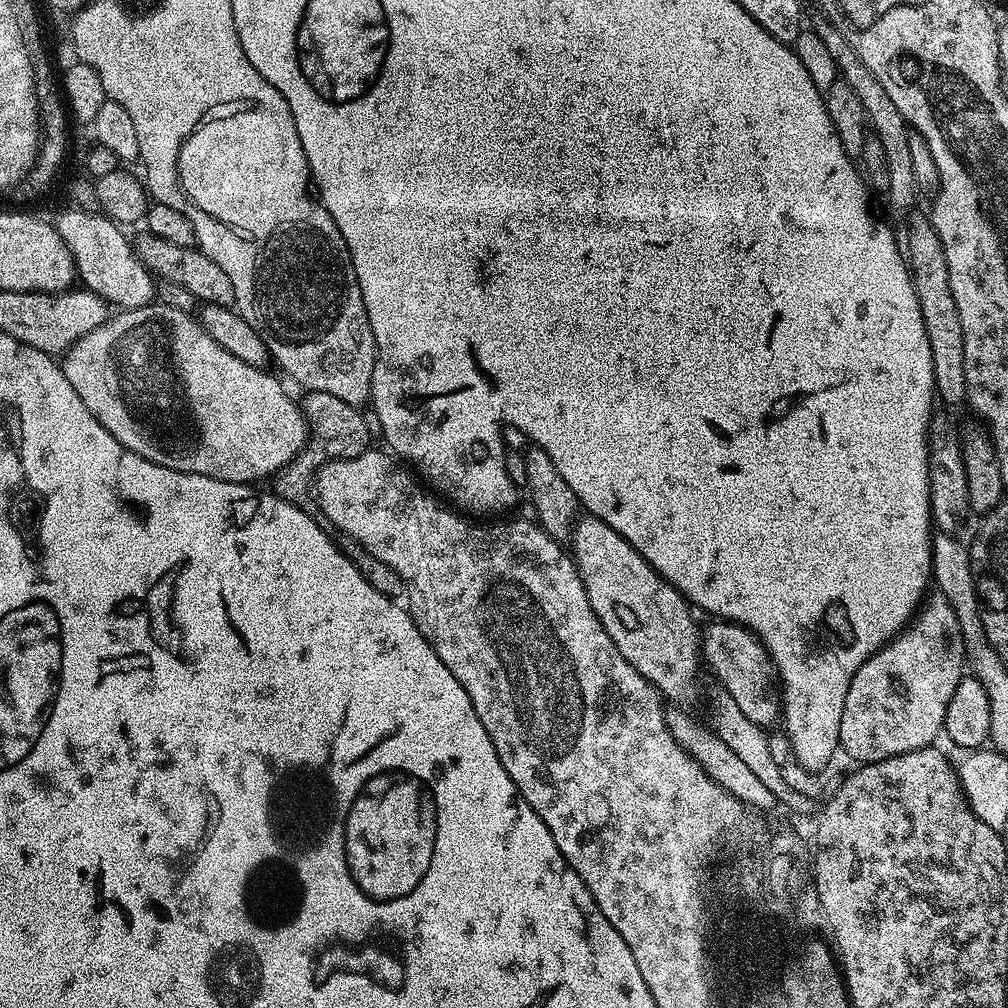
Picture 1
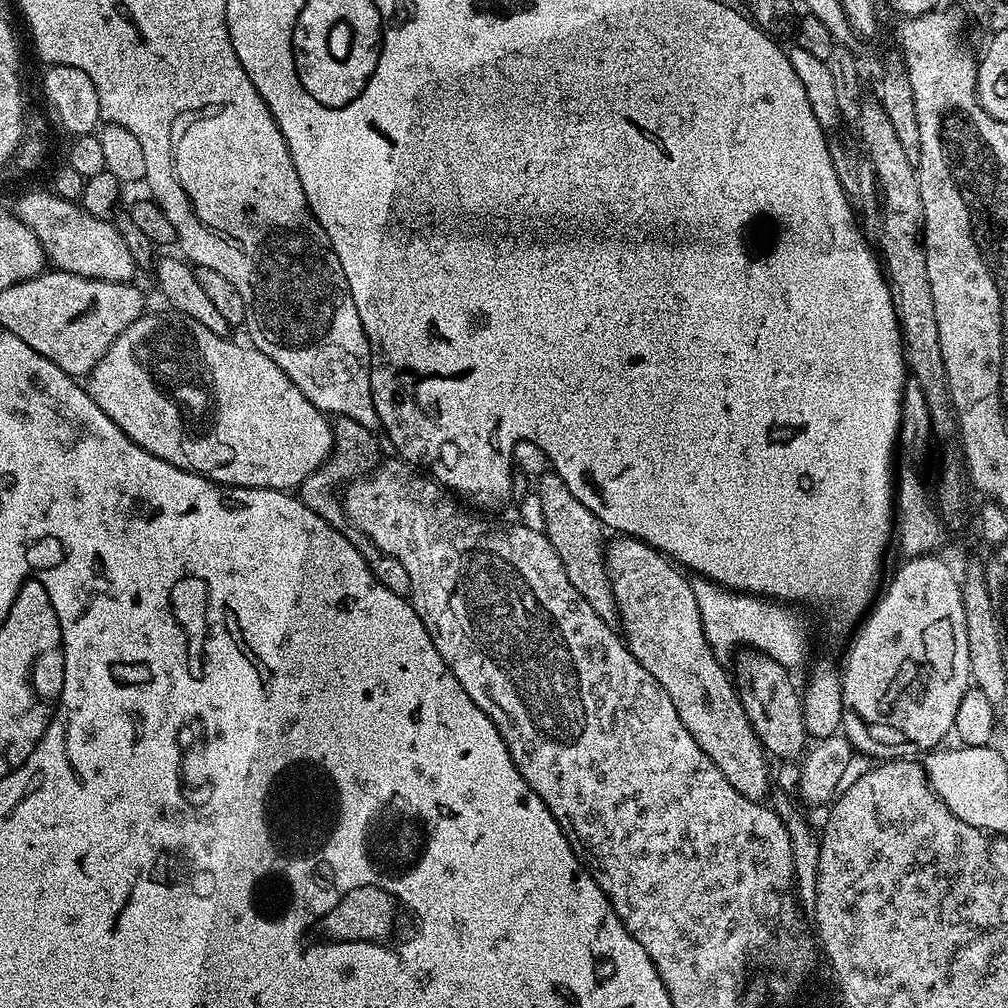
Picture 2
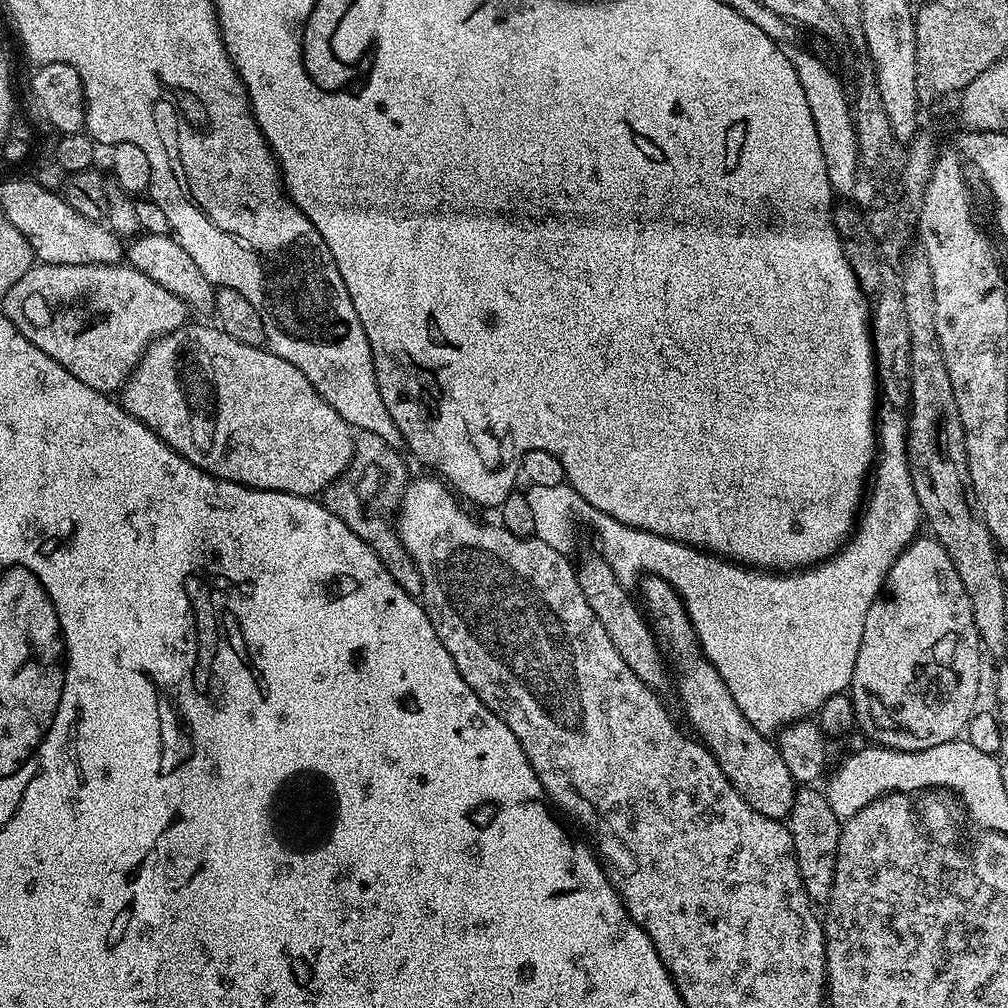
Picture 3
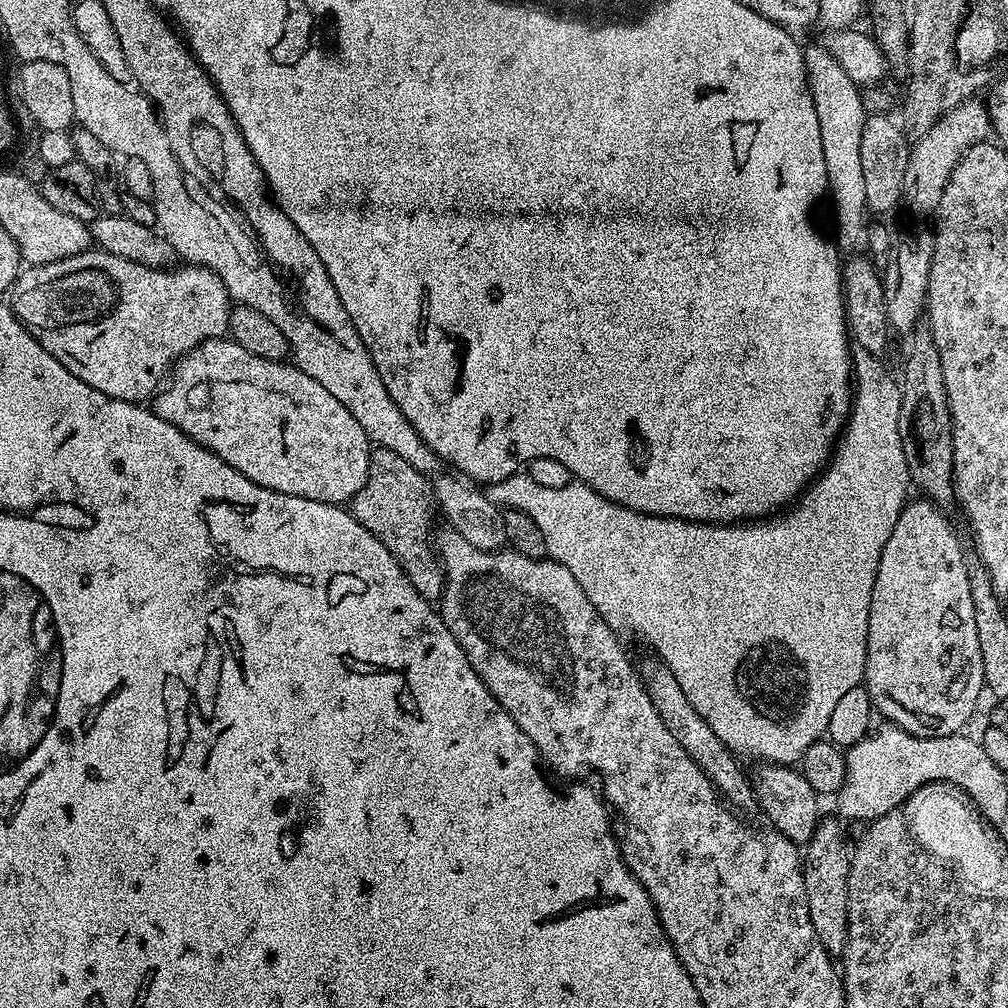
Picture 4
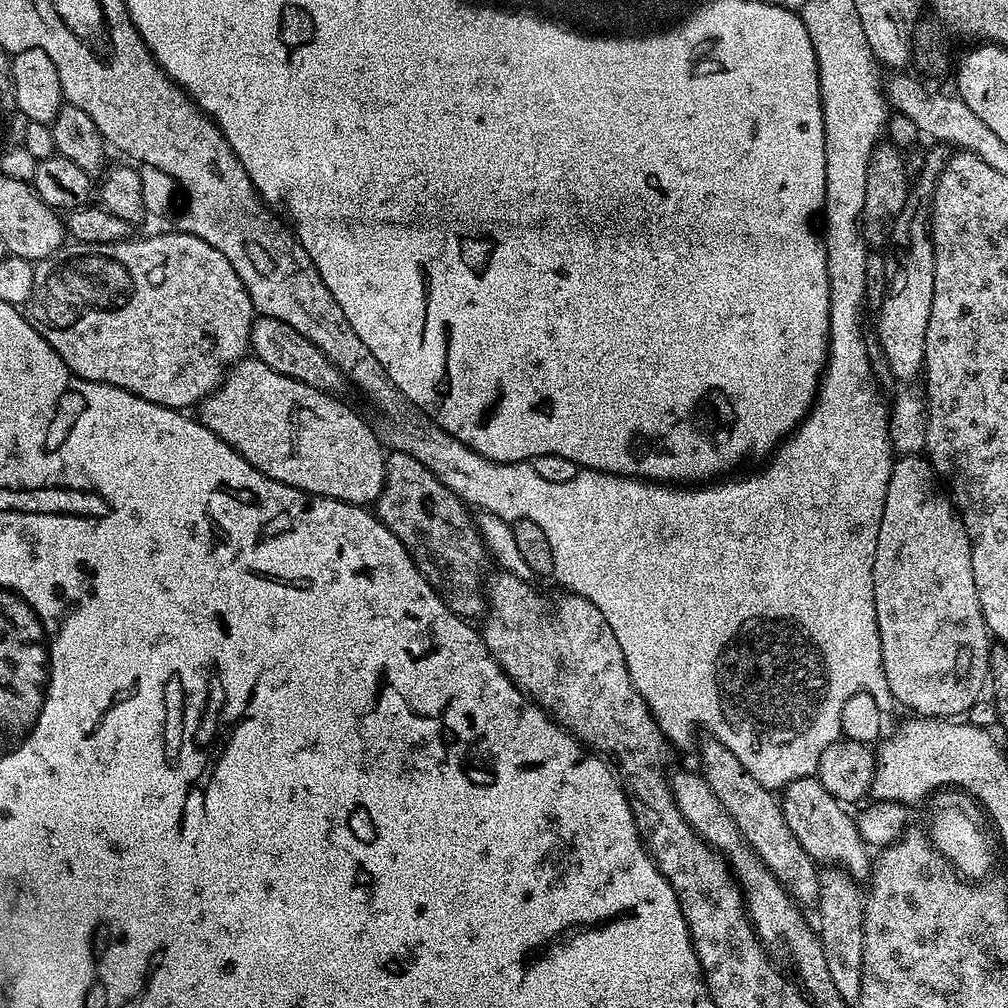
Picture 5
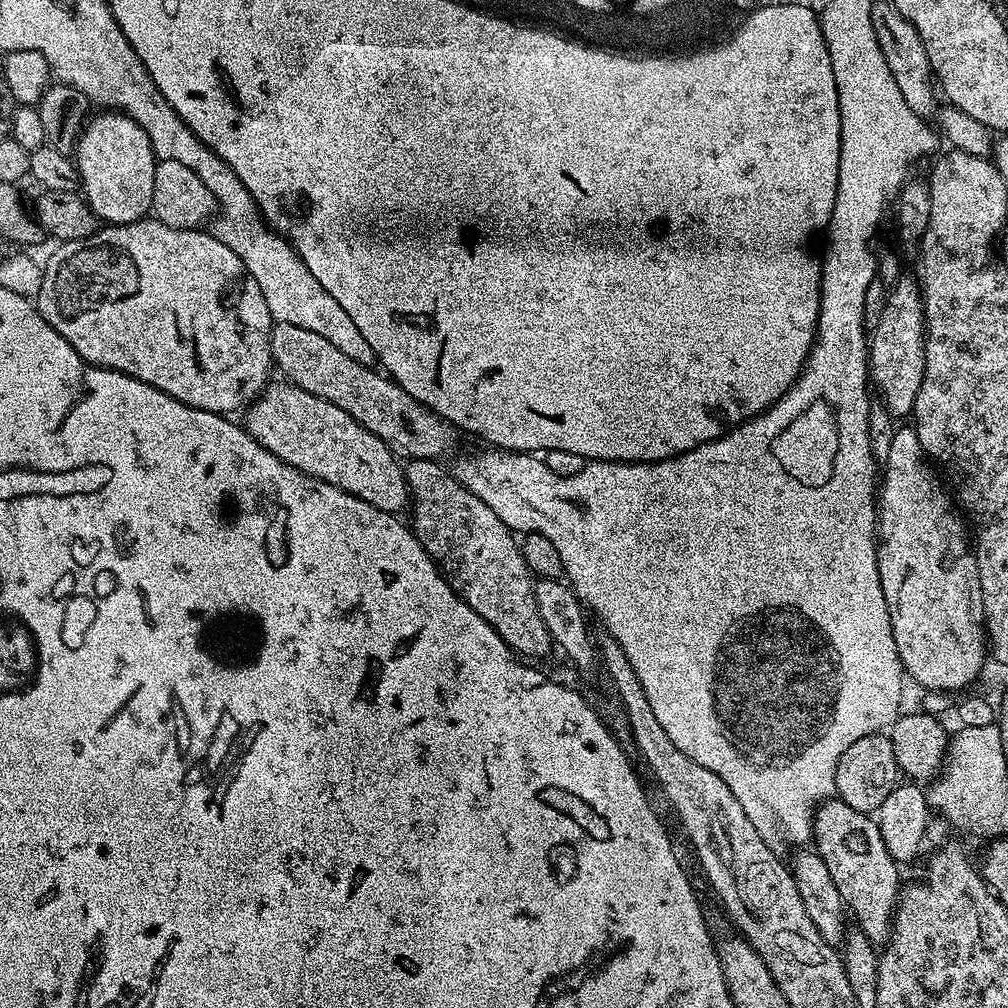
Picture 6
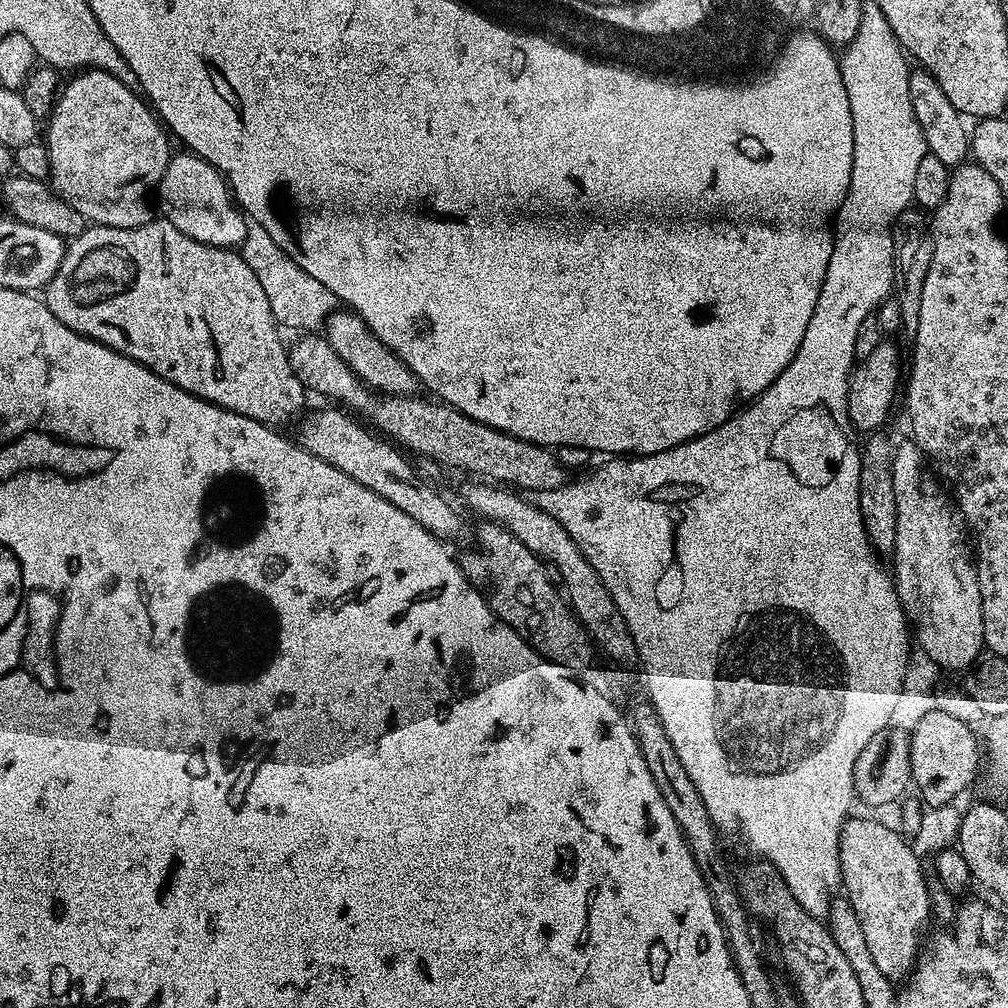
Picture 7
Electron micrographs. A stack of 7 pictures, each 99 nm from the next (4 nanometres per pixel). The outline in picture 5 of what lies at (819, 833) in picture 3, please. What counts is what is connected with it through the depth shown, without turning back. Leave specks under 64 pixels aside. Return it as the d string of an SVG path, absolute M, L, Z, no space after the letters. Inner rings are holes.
M830 866L821 871L819 899L816 903L818 922L817 935L826 957L830 978L838 994L848 1005L854 1006L861 996L862 954L864 942L864 894L859 890L857 879L839 866Z

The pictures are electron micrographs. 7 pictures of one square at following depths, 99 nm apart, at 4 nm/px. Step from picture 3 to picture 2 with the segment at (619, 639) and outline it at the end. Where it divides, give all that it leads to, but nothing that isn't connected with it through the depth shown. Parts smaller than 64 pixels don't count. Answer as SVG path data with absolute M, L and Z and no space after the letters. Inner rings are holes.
M550 470L539 477L534 492L543 510L543 532L565 567L566 578L570 579L574 590L590 603L603 621L615 623L619 619L619 612L604 566L604 526L599 517L570 490L558 472Z

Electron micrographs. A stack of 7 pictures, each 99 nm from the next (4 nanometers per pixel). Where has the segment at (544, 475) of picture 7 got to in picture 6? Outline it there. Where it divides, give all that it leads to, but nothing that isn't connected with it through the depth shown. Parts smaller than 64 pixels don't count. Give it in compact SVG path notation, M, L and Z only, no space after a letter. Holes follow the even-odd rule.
M274 322L270 348L275 369L280 370L289 383L324 401L334 402L334 406L370 430L399 459L440 460L447 452L457 451L458 432L447 420L410 398L410 394L387 375L380 372L377 375L373 367L347 357L342 350L331 345L328 338L290 323Z

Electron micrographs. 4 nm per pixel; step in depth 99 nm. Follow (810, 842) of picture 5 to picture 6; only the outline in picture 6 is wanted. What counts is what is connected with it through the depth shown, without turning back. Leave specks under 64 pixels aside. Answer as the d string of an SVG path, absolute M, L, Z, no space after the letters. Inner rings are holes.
M829 798L815 809L812 817L814 850L826 862L830 878L838 886L845 909L856 915L855 927L876 946L883 945L892 931L892 913L900 895L902 879L898 863L883 844L875 819L867 812L854 810L838 798Z

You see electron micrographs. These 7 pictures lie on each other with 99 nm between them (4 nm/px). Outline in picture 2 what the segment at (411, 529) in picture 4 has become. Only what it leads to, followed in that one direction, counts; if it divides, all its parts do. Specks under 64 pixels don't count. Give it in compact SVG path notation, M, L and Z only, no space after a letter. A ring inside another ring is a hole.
M335 417L332 424L332 452L322 467L314 470L314 474L310 474L310 478L306 478L300 483L298 498L307 508L314 510L314 514L318 514L318 518L322 518L334 530L338 530L348 539L350 546L354 546L354 550L358 550L358 554L362 554L366 566L370 566L374 578L378 578L378 582L382 582L382 586L386 586L386 590L394 590L394 594L408 598L412 595L412 583L410 574L406 574L406 566L402 566L402 562L398 562L398 558L390 558L390 554L378 550L378 546L374 546L374 542L370 542L368 535L354 527L349 522L347 514L344 513L342 489L349 482L367 476L377 464L381 463L382 455L380 456L380 444L376 441L376 435L377 433L373 429L362 426L362 422L354 422L354 418Z

